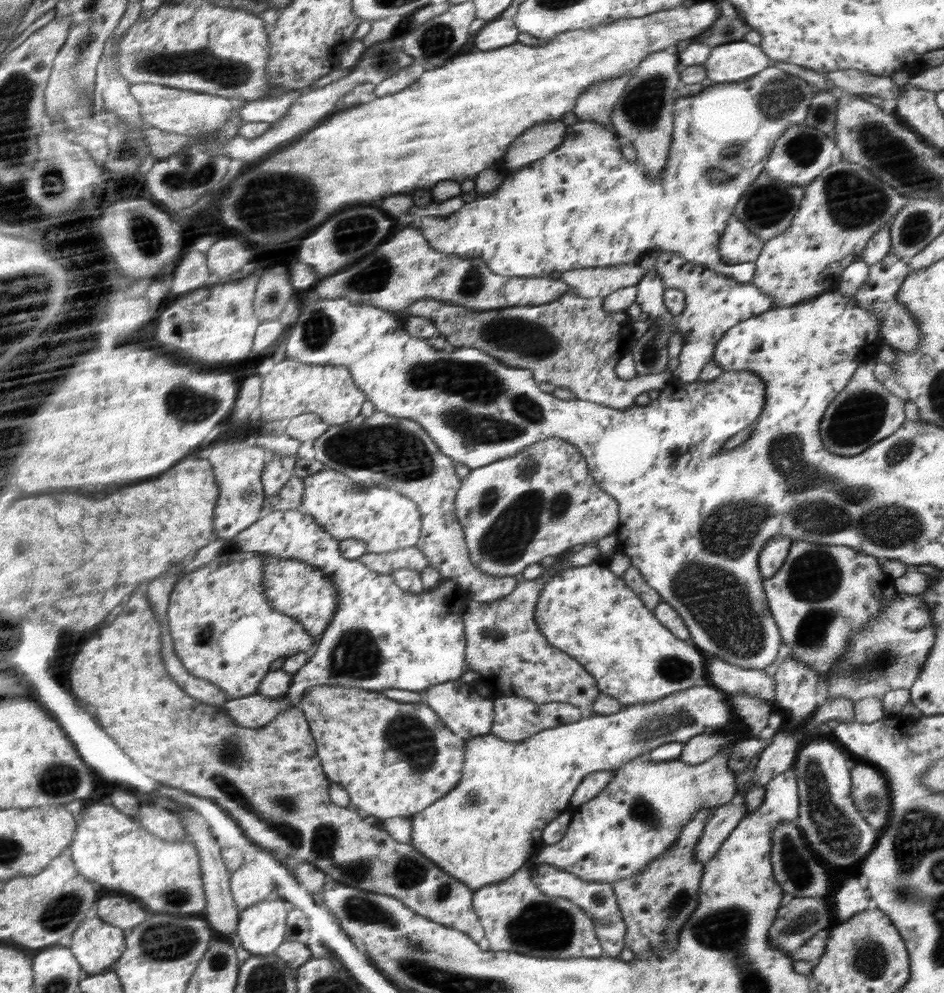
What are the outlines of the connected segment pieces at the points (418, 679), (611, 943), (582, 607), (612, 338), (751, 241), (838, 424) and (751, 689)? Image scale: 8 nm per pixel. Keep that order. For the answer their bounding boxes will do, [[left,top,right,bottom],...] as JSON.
[[148,510,467,728],[531,863,627,959],[535,561,706,706],[406,289,674,409],[720,214,766,264],[819,358,904,456],[708,657,776,704]]

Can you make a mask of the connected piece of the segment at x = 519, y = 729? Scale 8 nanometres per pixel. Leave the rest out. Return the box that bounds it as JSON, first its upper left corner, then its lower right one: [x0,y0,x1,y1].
[490,696,587,743]

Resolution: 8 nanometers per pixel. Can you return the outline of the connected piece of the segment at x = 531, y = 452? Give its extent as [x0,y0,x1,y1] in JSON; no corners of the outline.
[460,438,619,576]

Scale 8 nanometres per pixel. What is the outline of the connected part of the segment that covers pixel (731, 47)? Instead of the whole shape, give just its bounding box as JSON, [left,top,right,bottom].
[703,40,771,84]

